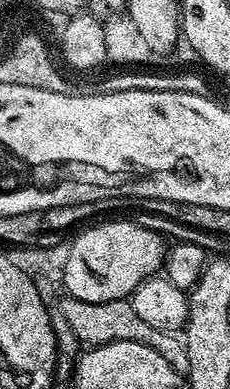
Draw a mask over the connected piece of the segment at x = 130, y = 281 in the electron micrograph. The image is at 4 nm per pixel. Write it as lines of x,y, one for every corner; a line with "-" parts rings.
105,219
72,238
61,280
68,296
87,303
126,300
146,278
160,272
167,252
166,242
157,232
129,220
133,219

